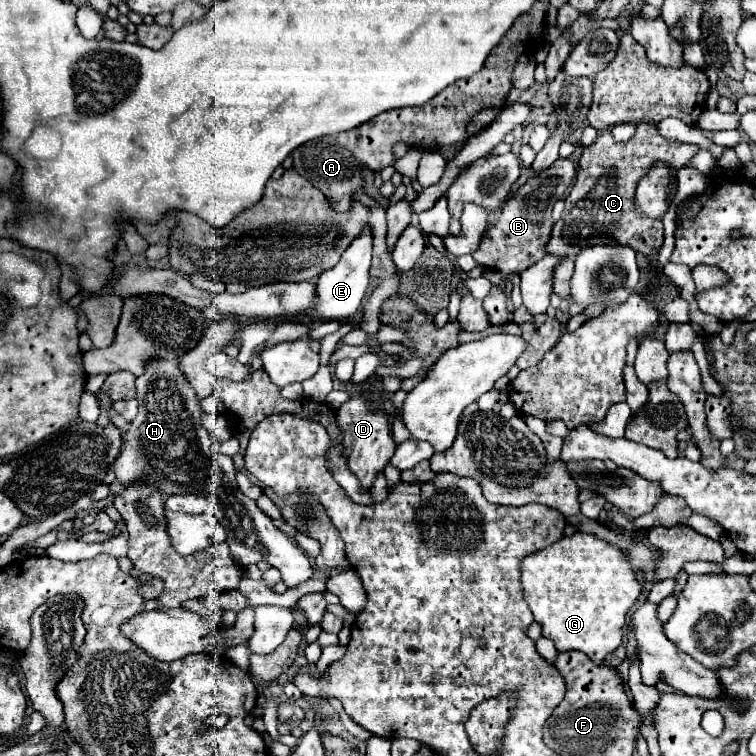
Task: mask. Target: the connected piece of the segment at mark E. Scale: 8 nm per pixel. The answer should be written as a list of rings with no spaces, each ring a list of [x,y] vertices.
[[[366,225],[362,229],[362,233],[358,233],[358,237],[344,251],[344,255],[340,257],[336,267],[332,267],[320,275],[320,279],[316,283],[318,299],[316,299],[316,305],[308,311],[308,315],[326,317],[326,319],[346,319],[346,317],[356,315],[362,305],[364,291],[370,283],[370,277],[368,277],[370,259],[372,259],[372,229]]]

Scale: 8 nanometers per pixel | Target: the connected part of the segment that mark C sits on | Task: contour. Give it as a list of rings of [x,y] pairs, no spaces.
[[[640,123],[636,135],[624,143],[618,143],[610,135],[610,131],[600,131],[596,143],[586,147],[582,153],[576,183],[570,195],[566,197],[566,209],[552,229],[552,235],[546,243],[546,251],[562,257],[574,257],[580,253],[580,249],[588,245],[596,245],[616,237],[616,243],[628,245],[646,257],[656,257],[664,241],[664,227],[662,221],[640,217],[636,213],[634,209],[636,185],[654,161],[666,161],[670,167],[678,171],[696,153],[698,145],[664,139],[662,135],[658,135],[656,125],[648,123]]]

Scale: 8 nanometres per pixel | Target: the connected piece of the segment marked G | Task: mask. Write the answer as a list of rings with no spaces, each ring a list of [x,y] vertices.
[[[580,531],[570,537],[562,537],[540,553],[528,555],[522,561],[522,587],[524,599],[530,605],[534,619],[542,625],[542,635],[550,639],[558,651],[582,651],[598,665],[602,665],[622,643],[628,611],[642,593],[642,587],[636,581],[636,573],[626,561],[626,551],[598,539],[592,533]]]

